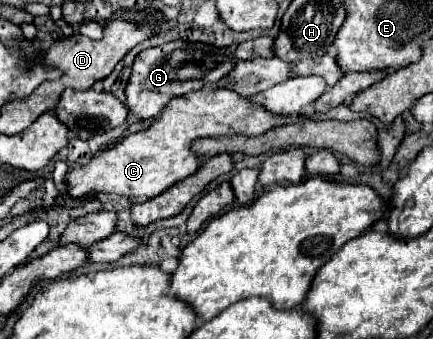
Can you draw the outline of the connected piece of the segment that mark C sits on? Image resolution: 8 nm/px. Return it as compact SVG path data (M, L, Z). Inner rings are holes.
M218 88L214 92L190 92L186 96L170 100L158 120L148 130L126 136L122 142L100 152L92 158L90 164L70 170L68 194L74 198L92 194L92 192L114 192L132 196L136 200L146 200L162 194L166 188L194 174L202 158L194 152L192 142L204 136L230 136L230 134L248 134L258 136L268 132L274 126L286 124L286 116L270 116L264 108L254 108L250 98L240 98L230 88ZM246 124L272 124L272 126L246 126Z

